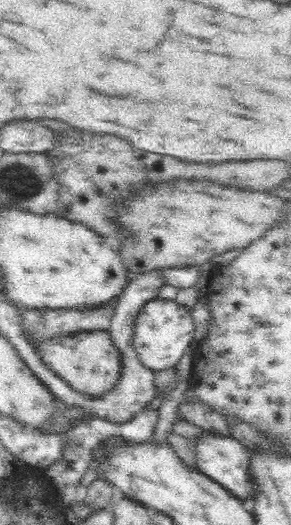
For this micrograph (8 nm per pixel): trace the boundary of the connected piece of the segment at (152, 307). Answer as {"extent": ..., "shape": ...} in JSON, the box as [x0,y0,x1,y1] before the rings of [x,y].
{"extent":[131,293,195,371],"shape":[[[165,293],[144,303],[144,306],[136,313],[133,324],[131,346],[139,358],[139,363],[144,368],[152,371],[176,368],[180,359],[186,352],[195,348],[193,336],[193,318],[190,311],[174,302],[171,294]]]}

